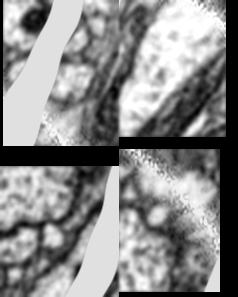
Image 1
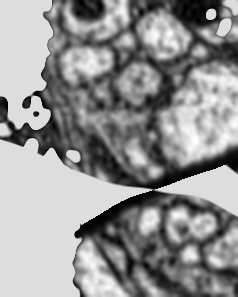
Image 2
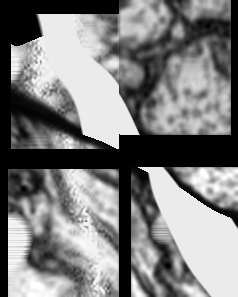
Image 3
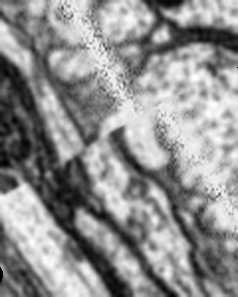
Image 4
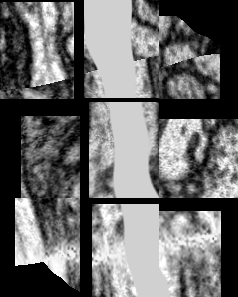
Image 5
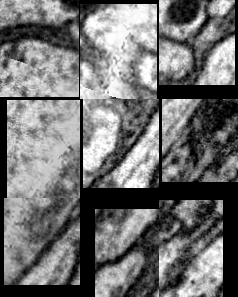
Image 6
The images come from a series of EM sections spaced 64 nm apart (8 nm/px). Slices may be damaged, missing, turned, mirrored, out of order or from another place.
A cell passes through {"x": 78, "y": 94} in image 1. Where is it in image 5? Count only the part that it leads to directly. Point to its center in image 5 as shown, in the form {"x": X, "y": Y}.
{"x": 139, "y": 41}

